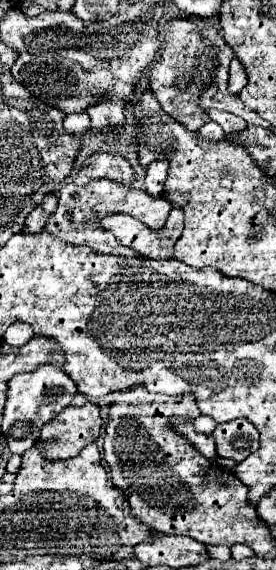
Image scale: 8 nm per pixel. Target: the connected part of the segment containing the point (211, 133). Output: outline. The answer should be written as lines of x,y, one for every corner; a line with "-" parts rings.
210,121
210,123
206,123
200,131
198,131
202,137
212,137
212,139
222,139
226,133
222,131
222,127
218,125
218,123
214,123
214,121

